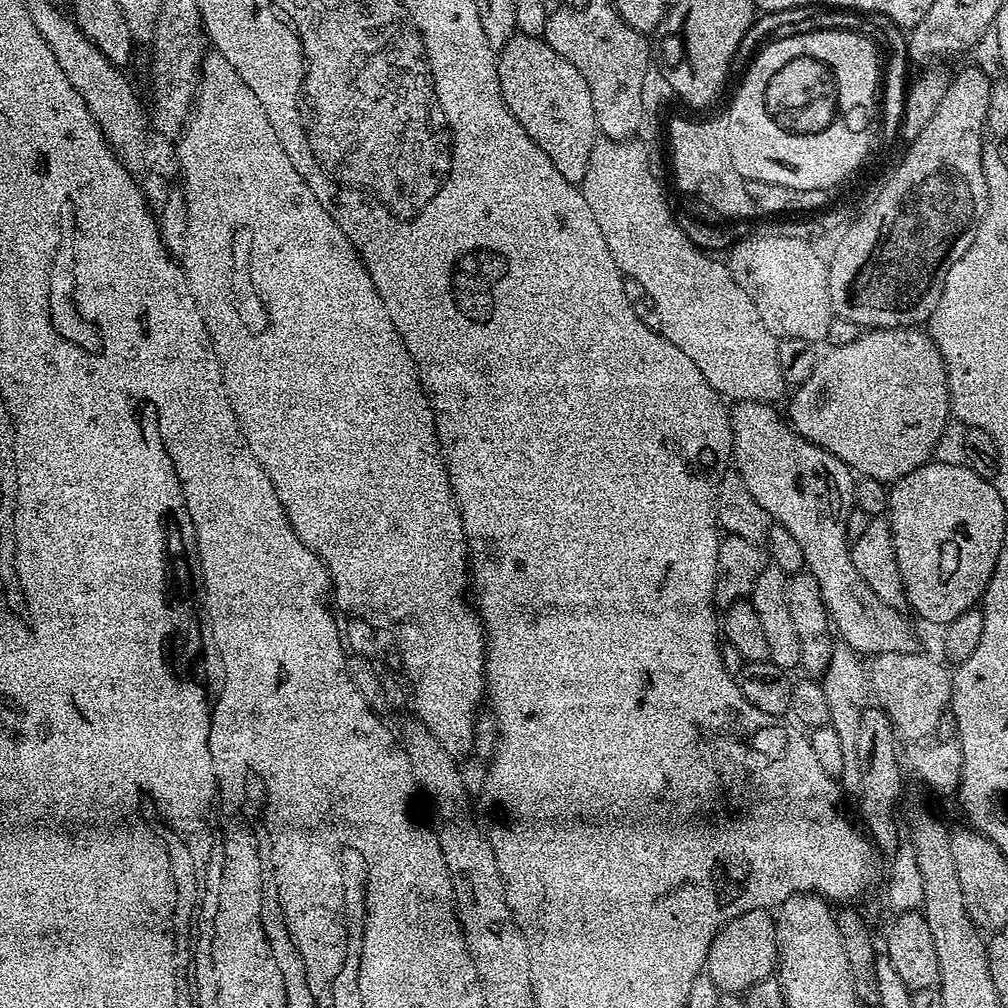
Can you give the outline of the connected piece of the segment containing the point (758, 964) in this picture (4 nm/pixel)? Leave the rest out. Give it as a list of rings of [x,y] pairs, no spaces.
[[[755,908],[727,920],[716,931],[708,947],[706,974],[721,992],[744,994],[758,982],[769,979],[777,964],[775,915],[767,908]]]

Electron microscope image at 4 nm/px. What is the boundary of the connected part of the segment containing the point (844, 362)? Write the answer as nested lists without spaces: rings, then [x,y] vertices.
[[[919,327],[868,330],[860,335],[857,340],[850,342],[850,346],[825,351],[825,356],[823,353],[817,359],[814,374],[810,374],[810,378],[806,378],[806,382],[802,382],[793,391],[796,393],[792,396],[792,405],[789,406],[788,412],[786,411],[791,427],[795,428],[799,436],[806,438],[811,444],[817,444],[819,448],[825,448],[830,454],[834,454],[842,463],[847,464],[853,473],[859,474],[861,477],[869,476],[875,480],[895,482],[902,479],[906,474],[913,472],[915,468],[920,468],[922,465],[929,463],[933,459],[936,443],[942,434],[942,430],[950,423],[948,379],[944,369],[944,359],[940,357],[940,352],[932,341],[931,335],[927,331],[920,331],[924,330]]]

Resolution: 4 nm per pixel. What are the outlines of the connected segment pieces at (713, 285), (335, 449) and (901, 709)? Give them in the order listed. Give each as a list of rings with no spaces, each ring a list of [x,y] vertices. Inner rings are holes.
[[[636,138],[597,139],[596,145],[590,150],[582,185],[586,202],[590,202],[590,211],[602,229],[602,238],[606,238],[610,254],[614,254],[614,262],[627,279],[639,282],[654,298],[661,319],[659,331],[667,340],[674,342],[674,346],[678,346],[678,350],[682,350],[682,354],[686,354],[686,358],[690,358],[698,370],[702,370],[702,378],[710,382],[720,397],[732,402],[775,401],[775,396],[786,388],[778,370],[777,336],[766,330],[766,322],[762,322],[754,302],[750,302],[750,294],[746,294],[746,290],[734,282],[727,263],[698,248],[694,242],[690,242],[690,238],[686,238],[680,229],[680,220],[672,217],[672,208],[668,205],[668,196],[659,178],[652,173],[648,148],[638,141]]]
[[[212,50],[204,57],[202,79],[198,85],[198,103],[178,143],[180,145],[176,148],[176,156],[180,159],[180,172],[184,175],[182,191],[190,214],[190,230],[186,234],[182,267],[196,305],[204,315],[216,357],[222,366],[224,385],[232,409],[240,419],[240,429],[248,439],[254,458],[258,458],[274,482],[274,490],[294,530],[308,548],[313,548],[319,554],[320,561],[326,566],[335,603],[340,603],[348,614],[361,616],[377,626],[396,626],[401,620],[413,619],[428,629],[428,637],[432,639],[430,666],[426,666],[418,678],[417,684],[420,685],[416,688],[415,715],[448,752],[468,752],[476,740],[476,707],[480,700],[482,704],[486,696],[486,637],[479,615],[466,595],[470,584],[468,543],[464,537],[459,507],[452,496],[448,468],[444,465],[444,456],[436,437],[436,415],[432,413],[428,395],[420,384],[410,350],[406,350],[404,339],[398,334],[394,318],[390,318],[390,310],[386,310],[364,260],[348,241],[346,234],[342,234],[338,222],[330,218],[330,210],[326,210],[326,206],[314,198],[314,190],[310,190],[302,174],[294,170],[294,162],[290,162],[286,150],[282,150],[282,142],[278,142],[278,134],[274,134],[274,126],[270,126],[270,118],[266,118],[266,110],[262,110],[262,102],[258,102],[258,94],[254,94],[254,90],[242,82],[234,66],[230,66],[230,62],[226,62],[220,52]]]
[[[919,651],[883,652],[870,664],[871,695],[890,718],[901,741],[924,742],[935,737],[936,727],[952,703],[952,677],[949,669],[944,669],[945,665],[939,659],[931,660],[928,656],[920,655]]]

